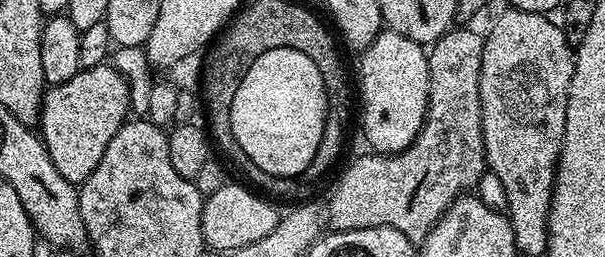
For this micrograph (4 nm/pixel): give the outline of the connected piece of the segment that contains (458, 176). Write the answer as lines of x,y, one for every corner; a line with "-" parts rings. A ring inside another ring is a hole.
458,25
442,35
429,48
430,104
426,106
426,121
420,133
403,151
396,155
369,153
346,167
346,172
334,187
334,200
328,203
332,212
334,231
391,227
412,241
425,239
434,224
463,193
469,192
487,174
484,133
482,132
482,102
480,101
480,73
484,39
481,34
469,31
469,26

